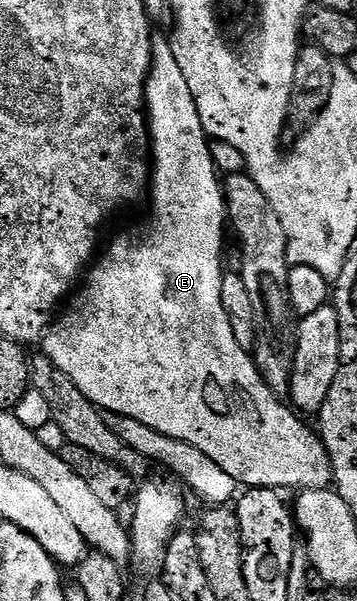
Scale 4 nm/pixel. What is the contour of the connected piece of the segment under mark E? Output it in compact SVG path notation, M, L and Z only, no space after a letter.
M156 36L152 39L152 67L148 73L148 83L144 86L144 98L146 101L146 130L150 135L152 226L146 227L141 234L124 234L109 244L108 255L104 259L101 257L87 271L86 281L79 287L79 290L81 289L80 295L78 295L78 290L75 297L71 299L71 302L73 301L72 310L66 311L67 309L65 309L49 326L48 333L42 339L43 357L50 359L62 372L66 372L66 376L70 376L70 380L74 380L74 384L78 384L82 396L89 398L94 405L100 407L101 411L108 414L121 414L130 420L138 420L138 424L146 424L150 428L154 428L154 432L162 432L174 440L194 444L194 448L206 452L206 456L210 456L210 460L214 460L214 464L218 464L218 468L222 468L229 476L234 476L234 480L241 487L281 488L280 486L293 486L293 491L296 492L331 487L333 485L332 465L319 433L313 427L311 430L303 422L304 418L291 405L283 406L280 403L283 401L268 387L263 376L260 375L253 355L241 348L238 340L234 340L234 328L230 328L230 316L226 312L226 308L222 308L222 280L226 273L226 267L224 267L226 207L224 205L222 178L211 158L210 139L204 133L204 125L198 116L198 108L194 104L194 96L190 96L190 87L186 85L186 76L182 76L182 68L178 65L178 56L174 56L171 41L167 37Z

